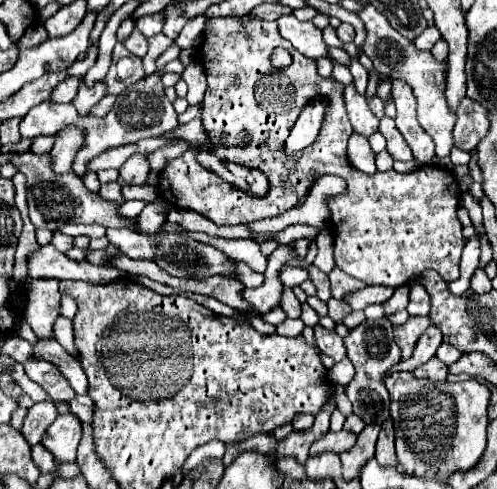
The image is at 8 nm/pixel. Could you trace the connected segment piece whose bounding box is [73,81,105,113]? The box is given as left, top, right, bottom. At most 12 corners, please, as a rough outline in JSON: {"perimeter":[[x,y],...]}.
{"perimeter":[[81,81],[73,105],[79,113],[89,111],[103,95],[105,85],[89,89]]}

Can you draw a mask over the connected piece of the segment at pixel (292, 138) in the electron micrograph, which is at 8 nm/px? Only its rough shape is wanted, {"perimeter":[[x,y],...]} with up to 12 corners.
{"perimeter":[[323,99],[305,105],[287,139],[287,153],[315,141],[325,117]]}

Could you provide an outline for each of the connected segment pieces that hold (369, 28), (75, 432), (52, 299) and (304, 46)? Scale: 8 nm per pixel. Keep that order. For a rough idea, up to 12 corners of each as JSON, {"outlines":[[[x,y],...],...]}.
{"outlines":[[[371,5],[363,53],[383,77],[403,77],[419,125],[449,157],[457,115],[445,101],[447,63],[417,53]],[[59,415],[43,435],[55,463],[73,463],[81,421]],[[27,279],[23,319],[39,339],[55,339],[57,279]],[[293,13],[277,19],[281,37],[311,59],[327,57],[323,33]]]}

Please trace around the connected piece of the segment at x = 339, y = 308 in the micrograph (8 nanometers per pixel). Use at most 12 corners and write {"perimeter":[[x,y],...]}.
{"perimeter":[[329,301],[329,317],[341,323],[353,309],[345,301]]}

